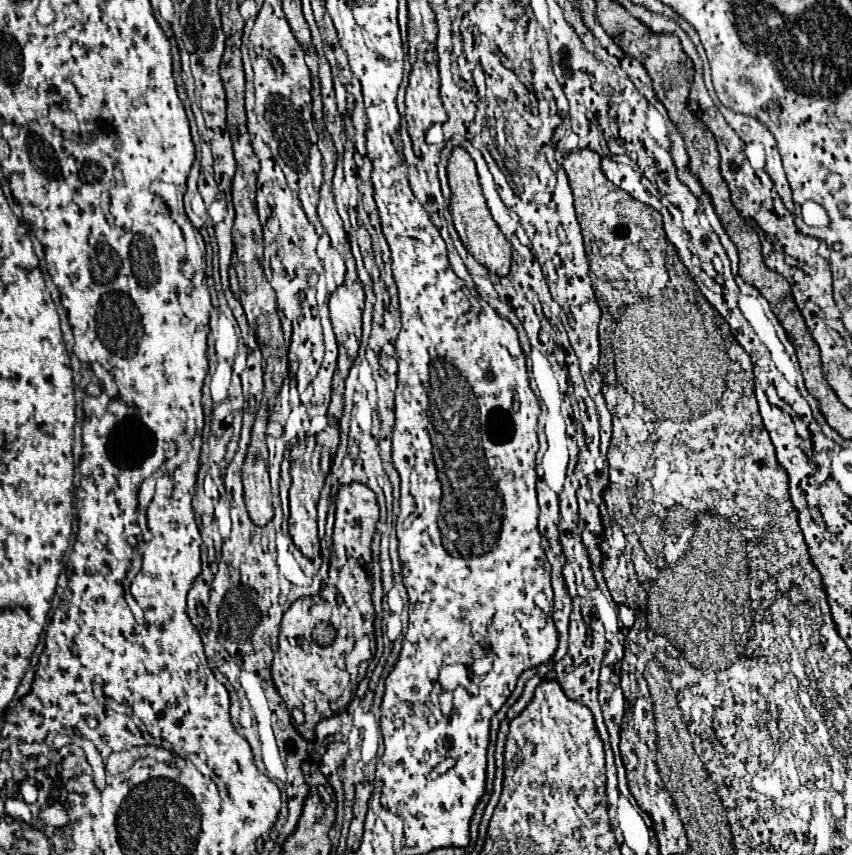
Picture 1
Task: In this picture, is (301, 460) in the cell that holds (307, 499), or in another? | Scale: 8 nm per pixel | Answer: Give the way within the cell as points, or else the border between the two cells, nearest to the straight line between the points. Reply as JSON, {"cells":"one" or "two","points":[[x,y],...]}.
{"cells":"one","points":[[308,480]]}

